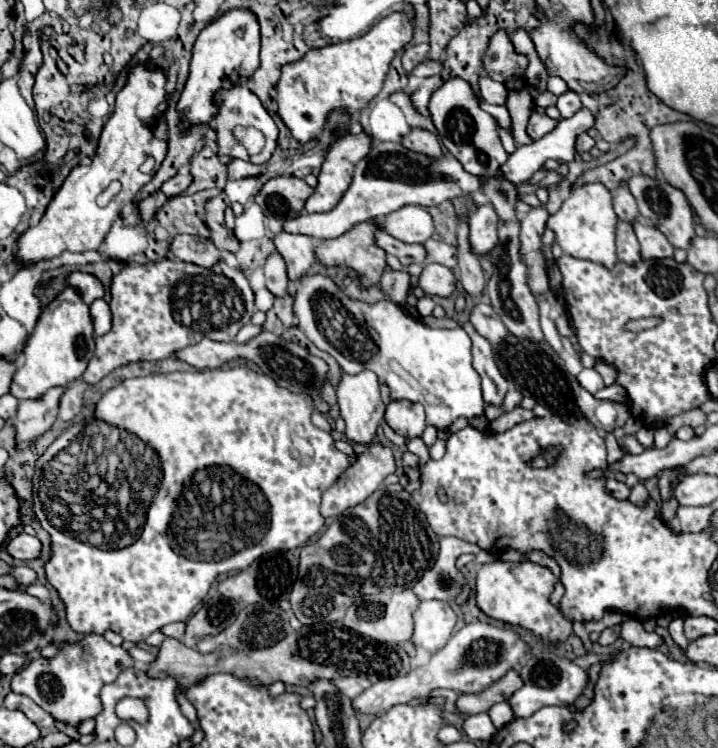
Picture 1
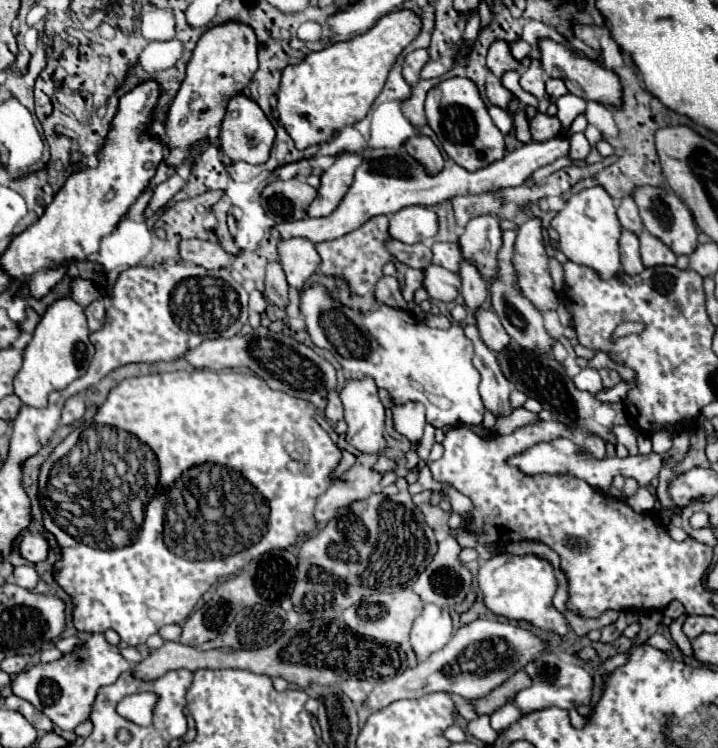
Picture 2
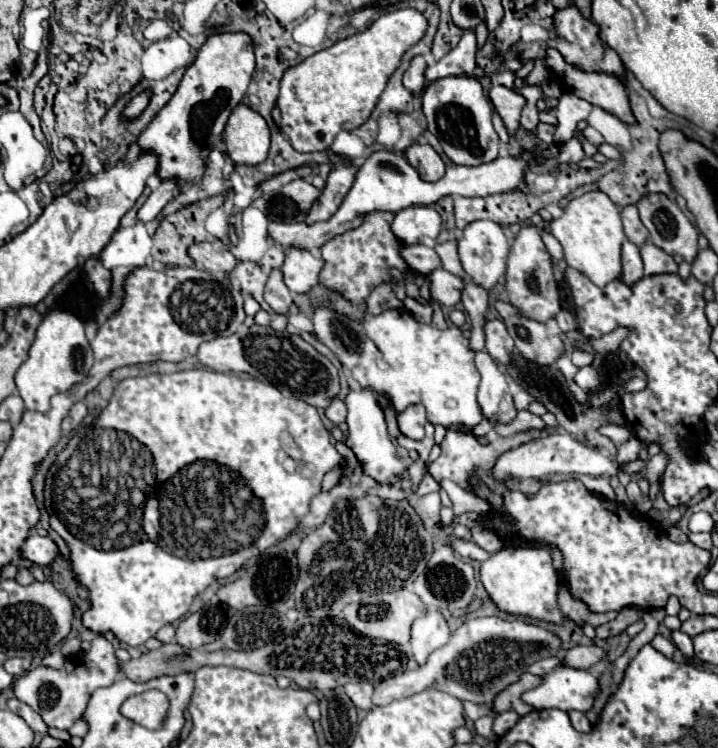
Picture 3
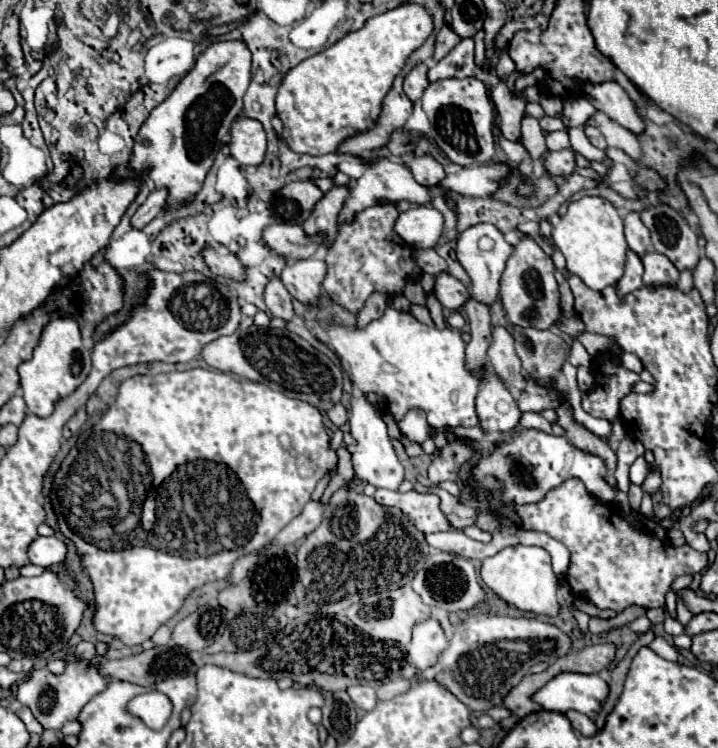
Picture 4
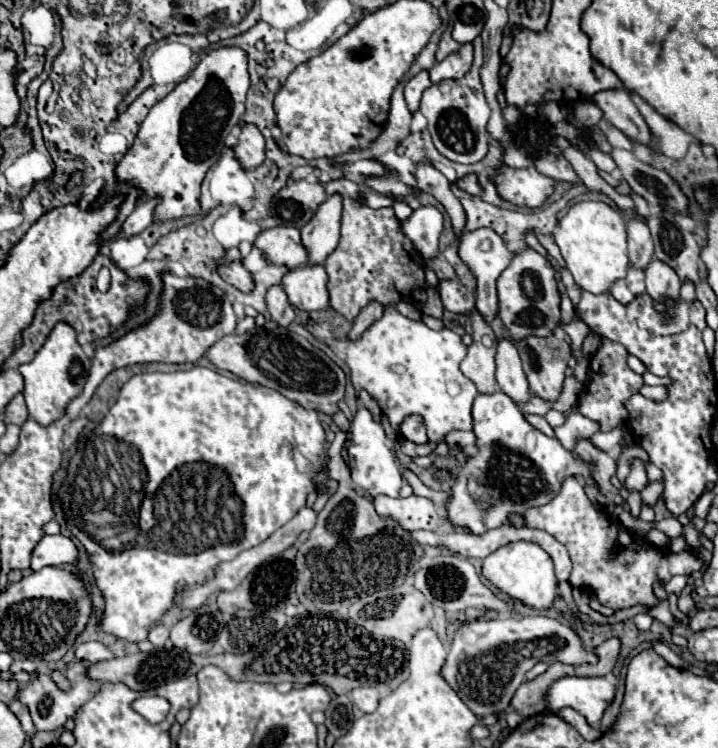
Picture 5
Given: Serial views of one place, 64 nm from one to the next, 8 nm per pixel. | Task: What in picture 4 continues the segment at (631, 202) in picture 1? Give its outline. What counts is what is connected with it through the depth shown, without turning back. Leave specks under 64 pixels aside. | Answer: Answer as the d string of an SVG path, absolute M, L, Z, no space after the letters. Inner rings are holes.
M630 212L626 216L626 220L624 220L624 234L626 234L628 248L632 252L636 252L640 258L644 258L650 252L650 248L652 248L650 232L642 224L642 220L640 220L640 216L636 212Z

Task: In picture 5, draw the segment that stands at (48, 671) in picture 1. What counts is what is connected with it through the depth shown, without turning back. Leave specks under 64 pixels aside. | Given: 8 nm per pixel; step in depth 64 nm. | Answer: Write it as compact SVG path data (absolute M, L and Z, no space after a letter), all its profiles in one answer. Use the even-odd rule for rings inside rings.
M74 662L72 666L68 666L68 678L72 682L72 690L70 692L62 692L56 688L56 684L48 678L48 676L38 676L36 680L32 680L26 688L22 688L18 692L18 700L28 706L30 710L30 716L32 716L32 722L36 726L36 730L58 730L60 726L66 724L68 718L72 718L76 714L76 710L88 702L96 688L98 688L98 682L94 680L88 680L88 676L84 676L86 672L86 666L82 666L80 662Z

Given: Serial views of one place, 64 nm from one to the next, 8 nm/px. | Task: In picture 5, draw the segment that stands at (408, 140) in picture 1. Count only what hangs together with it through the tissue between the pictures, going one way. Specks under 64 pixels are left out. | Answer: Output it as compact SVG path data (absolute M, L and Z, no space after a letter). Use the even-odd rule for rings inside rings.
M418 164L416 180L418 180L418 188L422 192L432 194L446 208L446 214L452 220L452 230L460 238L464 232L464 226L466 226L466 212L464 212L460 200L450 190L450 182L446 180L446 176L430 164Z

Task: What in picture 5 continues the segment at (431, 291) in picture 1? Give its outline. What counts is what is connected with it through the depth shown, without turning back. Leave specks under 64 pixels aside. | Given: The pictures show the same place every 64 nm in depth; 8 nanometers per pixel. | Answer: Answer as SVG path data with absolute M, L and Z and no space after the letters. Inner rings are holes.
M444 280L444 282L440 282L438 290L440 290L442 304L446 310L450 310L454 314L470 314L474 310L476 296L474 294L468 296L468 290L460 282Z

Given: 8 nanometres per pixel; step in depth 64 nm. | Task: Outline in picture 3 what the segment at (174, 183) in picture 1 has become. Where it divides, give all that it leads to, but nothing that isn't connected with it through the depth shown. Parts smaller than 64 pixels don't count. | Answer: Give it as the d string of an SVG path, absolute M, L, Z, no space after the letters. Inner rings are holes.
M168 180L168 182L162 182L150 196L148 196L148 200L146 200L146 204L138 210L138 214L136 214L136 218L138 218L138 222L142 222L142 224L146 224L146 222L150 222L150 220L154 220L160 212L162 212L162 208L174 198L174 194L176 194L176 182L174 180Z

